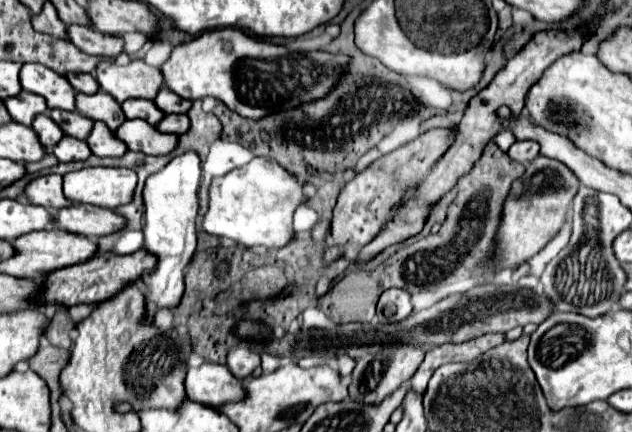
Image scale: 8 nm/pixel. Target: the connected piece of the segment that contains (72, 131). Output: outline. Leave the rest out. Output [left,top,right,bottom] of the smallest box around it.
[48,109,92,139]

